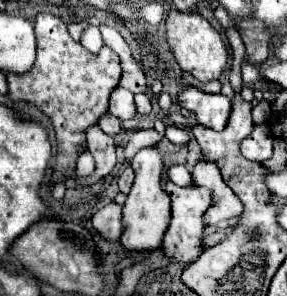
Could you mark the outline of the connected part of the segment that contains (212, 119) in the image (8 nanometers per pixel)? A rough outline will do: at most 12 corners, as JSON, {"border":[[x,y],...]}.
{"border":[[197,88],[177,94],[181,108],[211,130],[223,130],[231,98]]}

